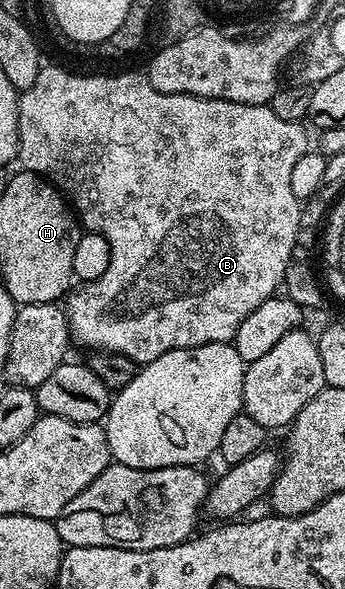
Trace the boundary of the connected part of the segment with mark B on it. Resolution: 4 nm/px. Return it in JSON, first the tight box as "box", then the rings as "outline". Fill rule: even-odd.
{"box":[17,67,311,366],"outline":[[[42,67],[39,78],[35,78],[34,84],[20,93],[17,102],[17,160],[24,171],[35,172],[44,176],[54,188],[64,193],[80,227],[85,232],[103,234],[103,238],[107,238],[107,242],[111,246],[111,266],[107,266],[107,271],[99,278],[84,281],[80,286],[77,286],[81,288],[74,287],[64,301],[63,311],[65,319],[69,322],[69,334],[72,343],[74,345],[82,344],[83,347],[89,348],[88,350],[93,352],[118,352],[127,358],[131,358],[139,366],[150,364],[155,358],[159,358],[171,350],[194,348],[204,344],[230,343],[239,330],[239,322],[243,322],[243,318],[247,318],[247,314],[251,314],[251,310],[255,310],[255,306],[263,306],[263,302],[270,300],[278,289],[284,285],[285,271],[294,259],[293,251],[297,252],[299,248],[297,235],[299,234],[303,204],[302,201],[295,198],[295,193],[291,190],[291,169],[295,166],[295,162],[299,162],[299,158],[303,158],[303,154],[311,144],[311,140],[305,137],[305,132],[301,127],[302,125],[298,121],[279,118],[279,114],[275,114],[275,110],[269,104],[244,104],[243,102],[227,102],[226,100],[208,100],[207,98],[184,96],[183,94],[163,94],[159,90],[155,90],[155,86],[149,84],[148,75],[142,73],[141,76],[137,72],[121,72],[118,76],[76,76],[75,73],[68,72],[65,68]]]}

